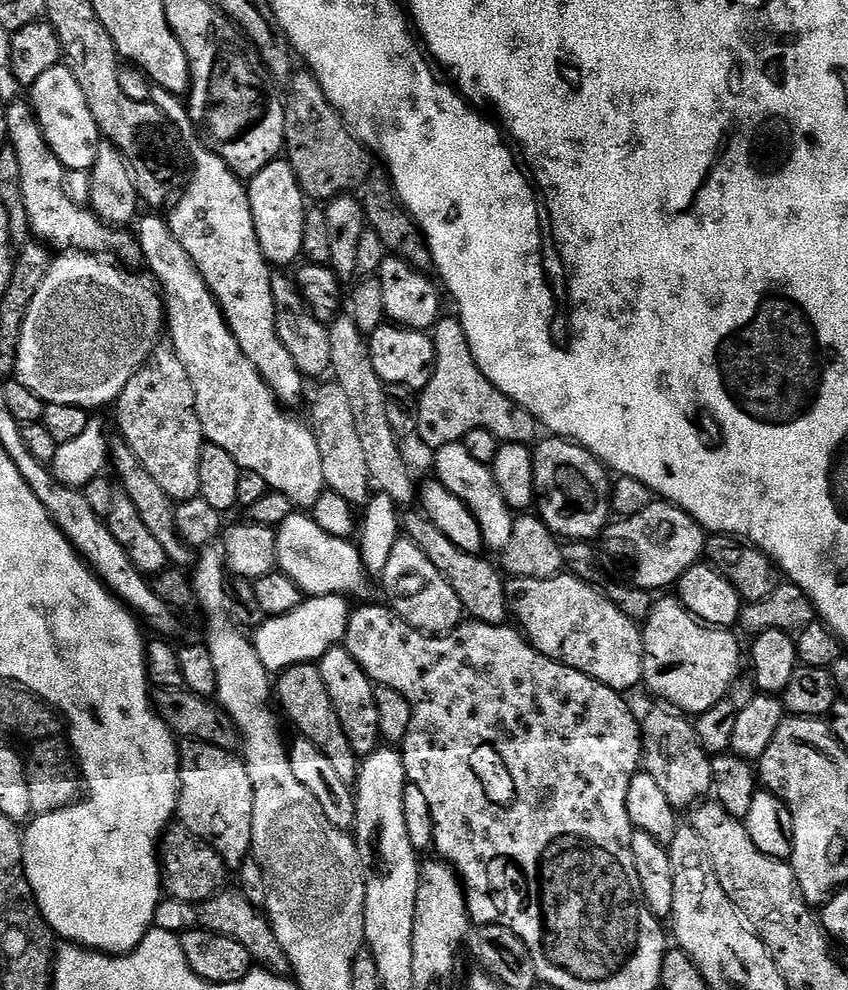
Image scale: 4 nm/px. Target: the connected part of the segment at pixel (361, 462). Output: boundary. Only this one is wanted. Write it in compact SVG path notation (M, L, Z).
M328 382L325 388L316 392L312 400L312 433L318 442L318 454L322 454L322 474L327 491L346 498L353 506L364 506L373 495L370 470L366 466L366 457L358 438L358 429L354 427L354 413L350 411L350 401L346 394L334 382Z

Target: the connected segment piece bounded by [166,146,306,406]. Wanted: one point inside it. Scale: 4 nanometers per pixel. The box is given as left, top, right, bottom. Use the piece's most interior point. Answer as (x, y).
(213, 222)

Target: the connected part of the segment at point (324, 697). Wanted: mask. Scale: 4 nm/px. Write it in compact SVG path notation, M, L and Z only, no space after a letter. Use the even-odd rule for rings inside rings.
M315 663L296 664L279 673L274 680L274 696L280 699L279 711L288 715L288 720L297 728L299 735L305 740L314 742L327 760L334 765L334 770L342 777L342 782L355 785L358 771L358 757L350 750L350 742L346 742L346 734L342 734L342 722L338 722L338 714L334 710L334 702L330 702L330 694L326 690L326 682L322 682L322 674Z

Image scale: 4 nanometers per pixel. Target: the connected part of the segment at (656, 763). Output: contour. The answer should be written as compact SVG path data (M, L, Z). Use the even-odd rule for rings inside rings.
M664 706L656 707L660 708L652 708L642 716L642 768L658 782L670 806L688 810L712 791L712 757L700 744L696 725L687 715Z

